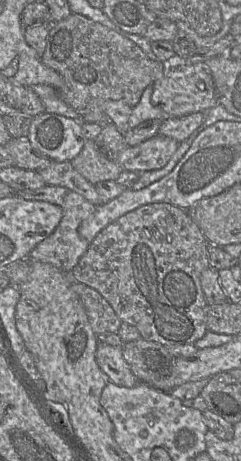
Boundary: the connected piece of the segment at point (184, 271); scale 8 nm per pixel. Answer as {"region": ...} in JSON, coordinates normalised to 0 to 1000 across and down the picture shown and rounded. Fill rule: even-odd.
{"region":[[[631,440],[573,449],[523,462],[481,479],[436,492],[373,527],[361,544],[328,562],[320,575],[295,588],[299,605],[336,612],[407,631],[461,662],[502,698],[556,707],[585,725],[585,733],[635,740],[676,751],[734,751],[797,746],[859,722],[855,672],[863,659],[834,623],[834,594],[867,581],[863,523],[822,488],[805,482],[780,458],[701,440]]]}

